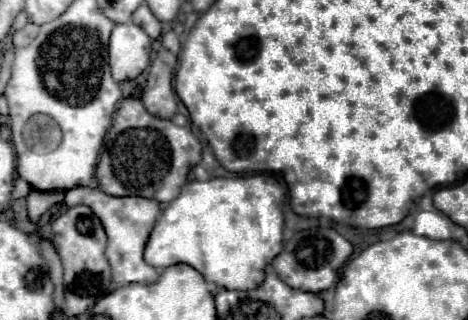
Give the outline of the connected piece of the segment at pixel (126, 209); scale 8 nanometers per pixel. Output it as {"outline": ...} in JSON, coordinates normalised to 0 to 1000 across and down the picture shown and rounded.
{"outline":[[[152,588],[147,600],[139,600],[139,638],[143,644],[186,638],[199,656],[199,669],[216,688],[216,700],[229,725],[229,744],[233,744],[224,800],[237,831],[241,881],[250,881],[250,888],[280,888],[280,881],[327,888],[335,875],[335,844],[306,813],[310,756],[344,663],[335,625],[306,619],[306,613],[233,613],[212,588]]]}

